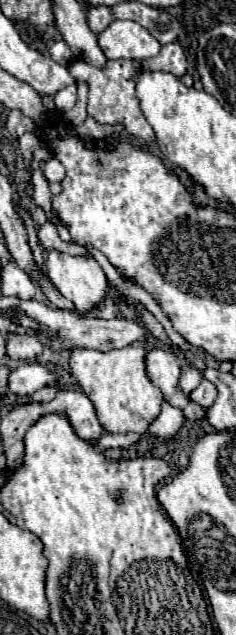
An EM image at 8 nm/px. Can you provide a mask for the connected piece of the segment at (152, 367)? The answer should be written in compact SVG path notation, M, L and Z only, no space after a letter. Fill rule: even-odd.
M153 348L145 358L149 380L163 392L165 400L177 408L185 408L189 398L177 388L179 382L179 362L169 348Z

